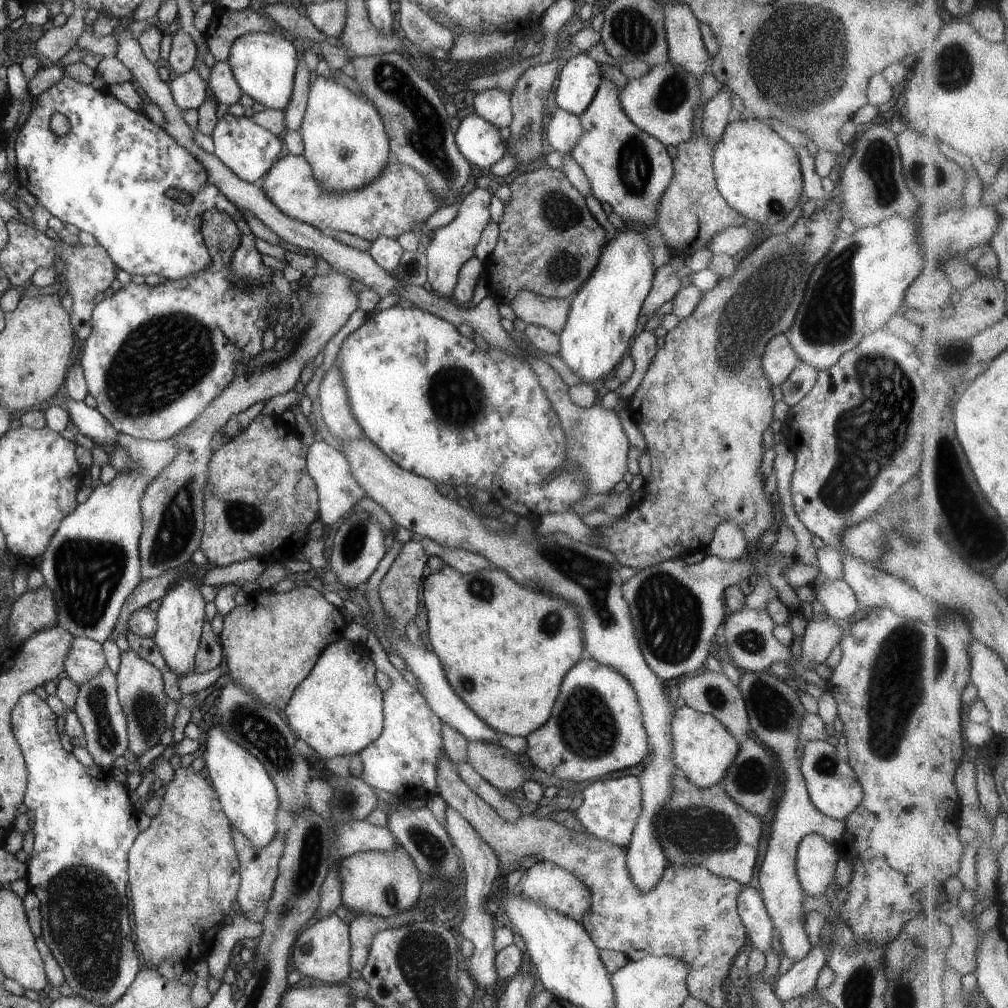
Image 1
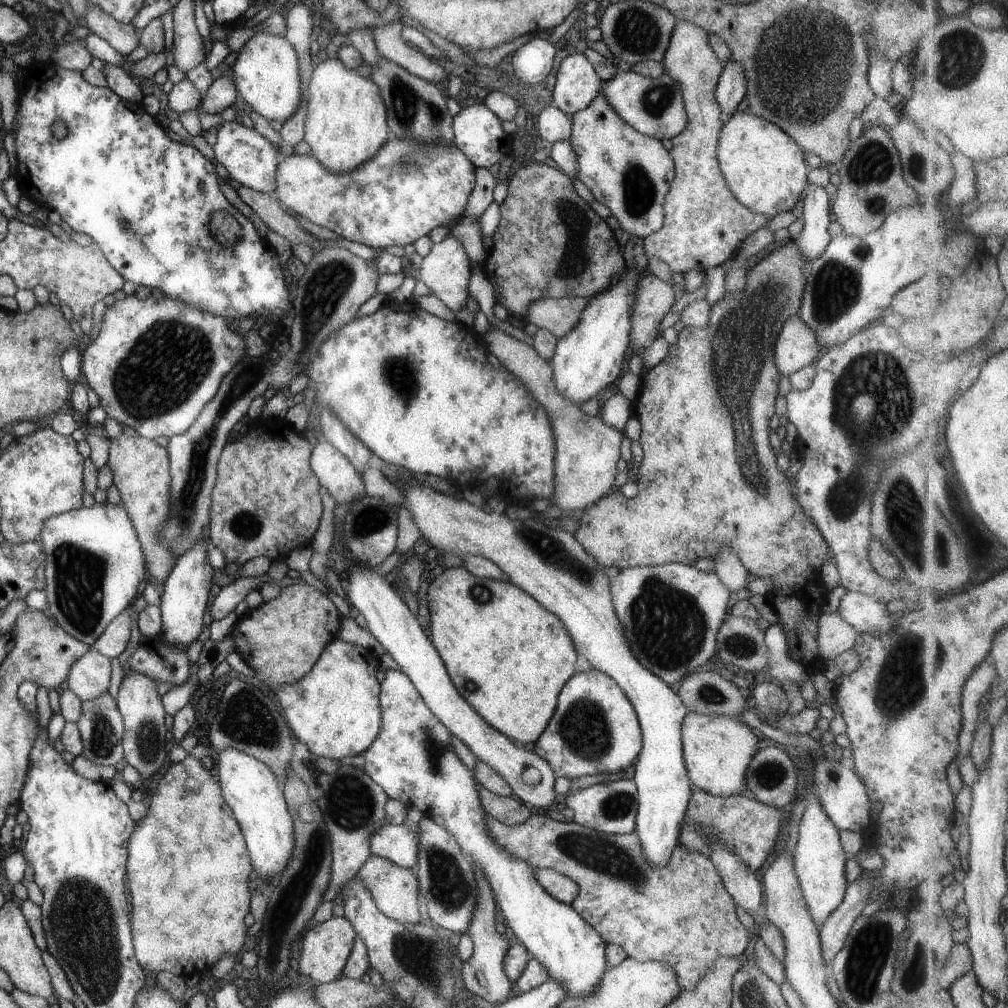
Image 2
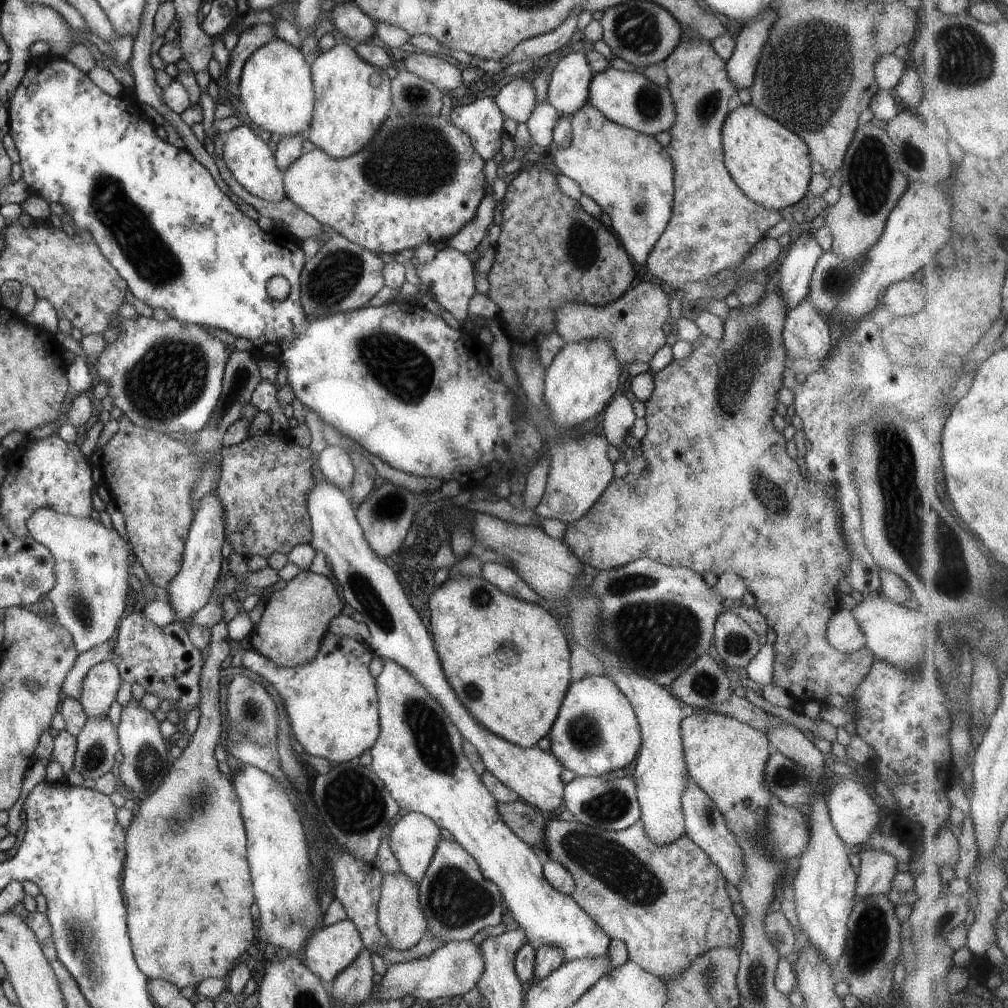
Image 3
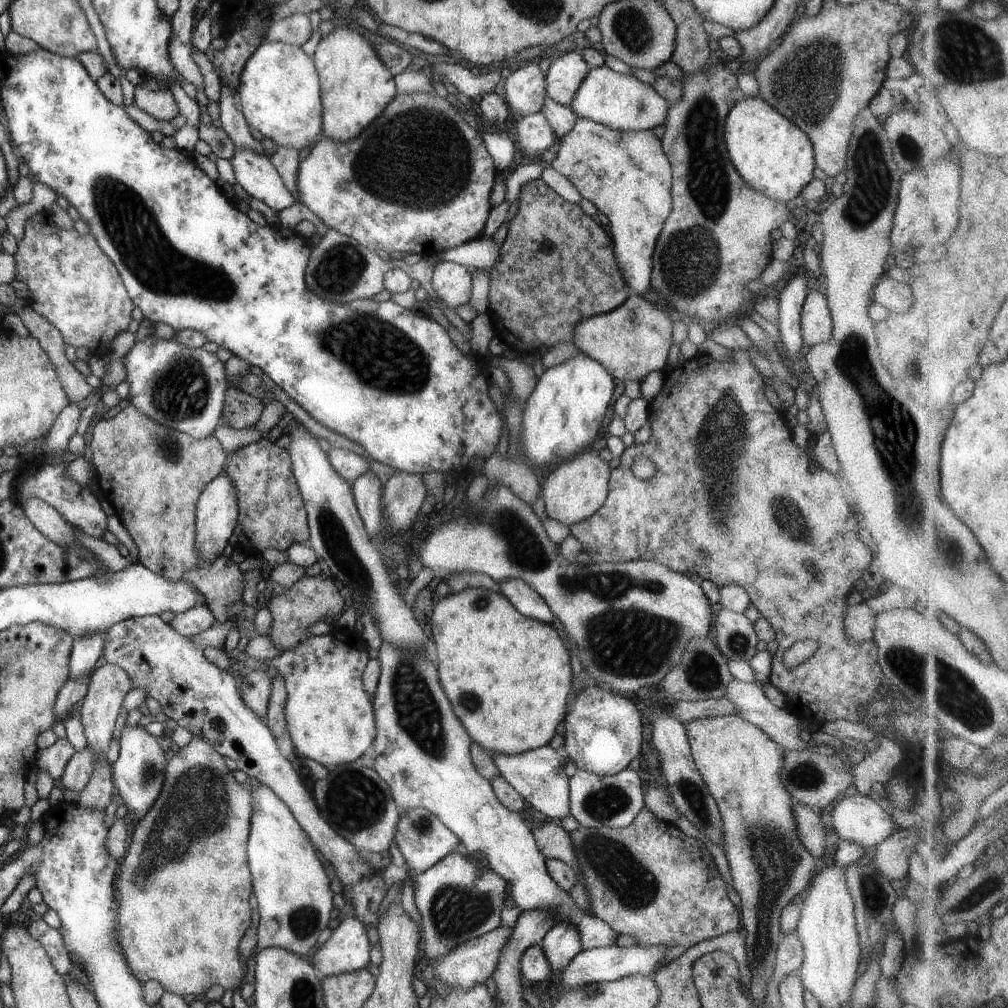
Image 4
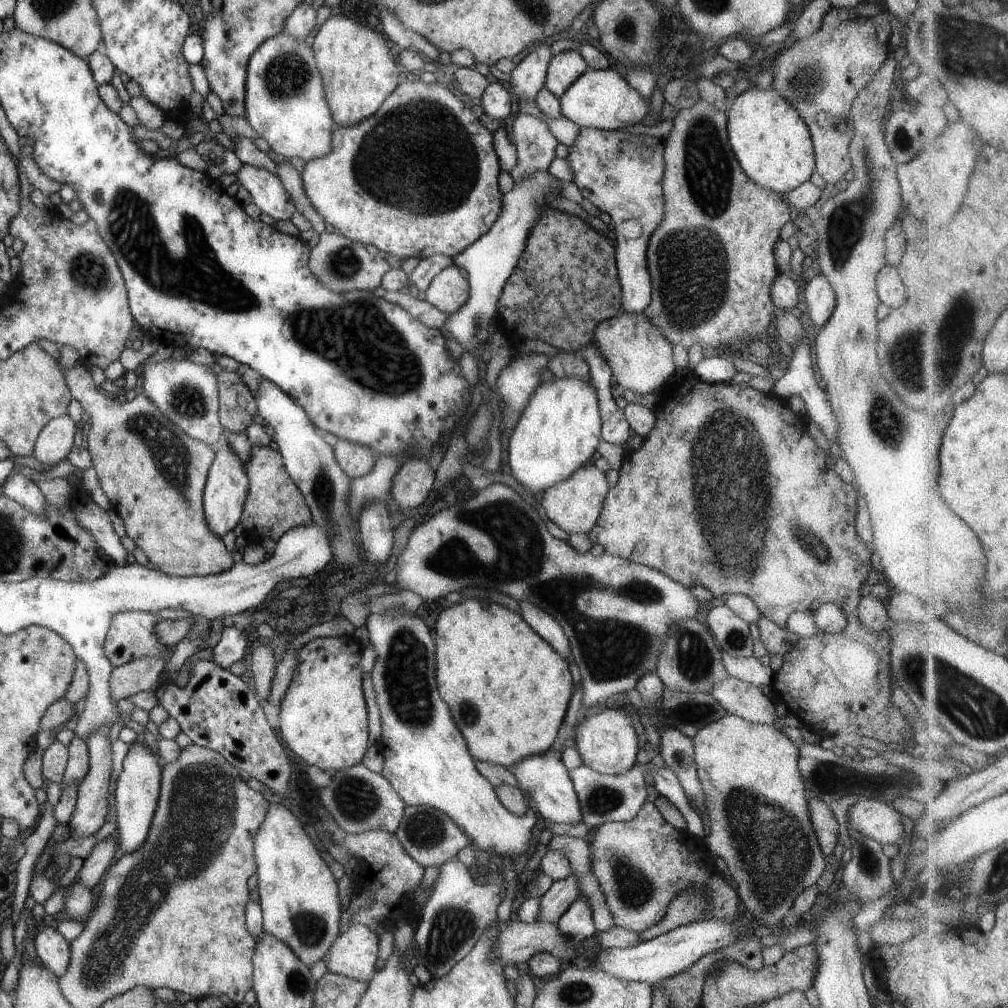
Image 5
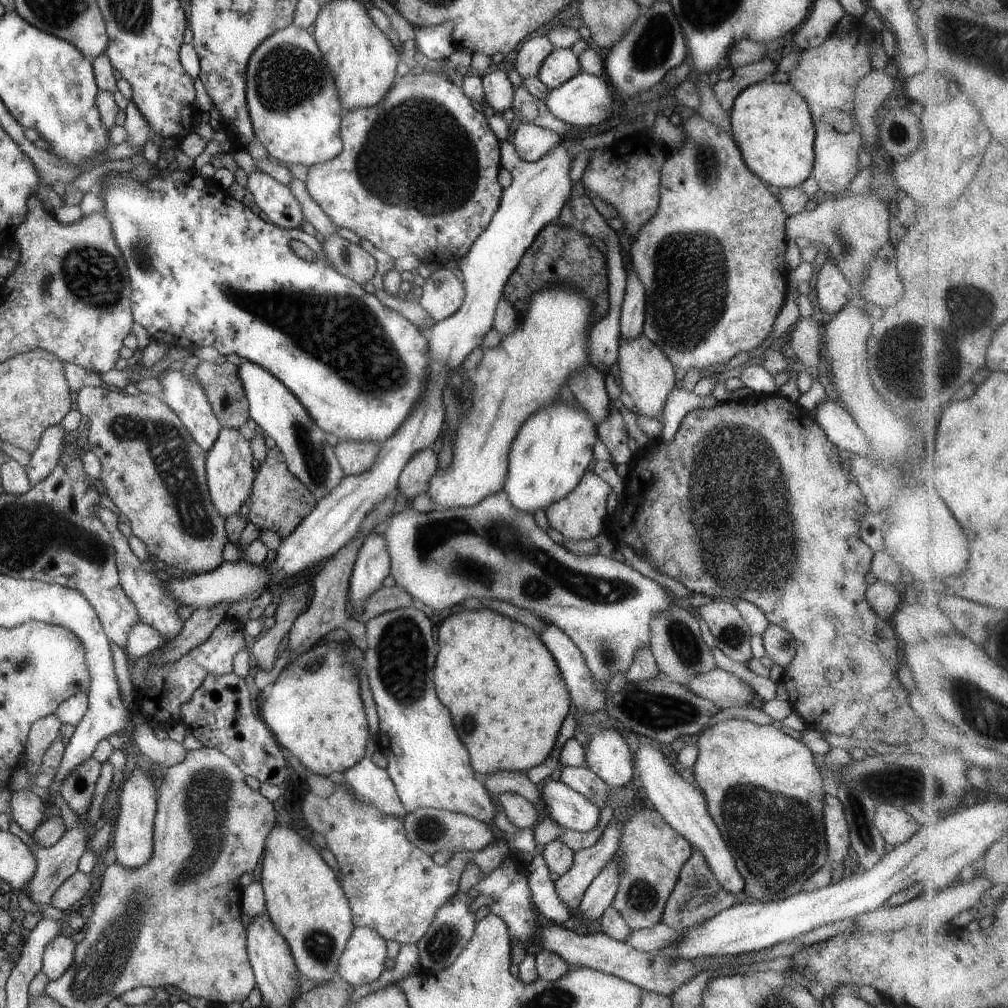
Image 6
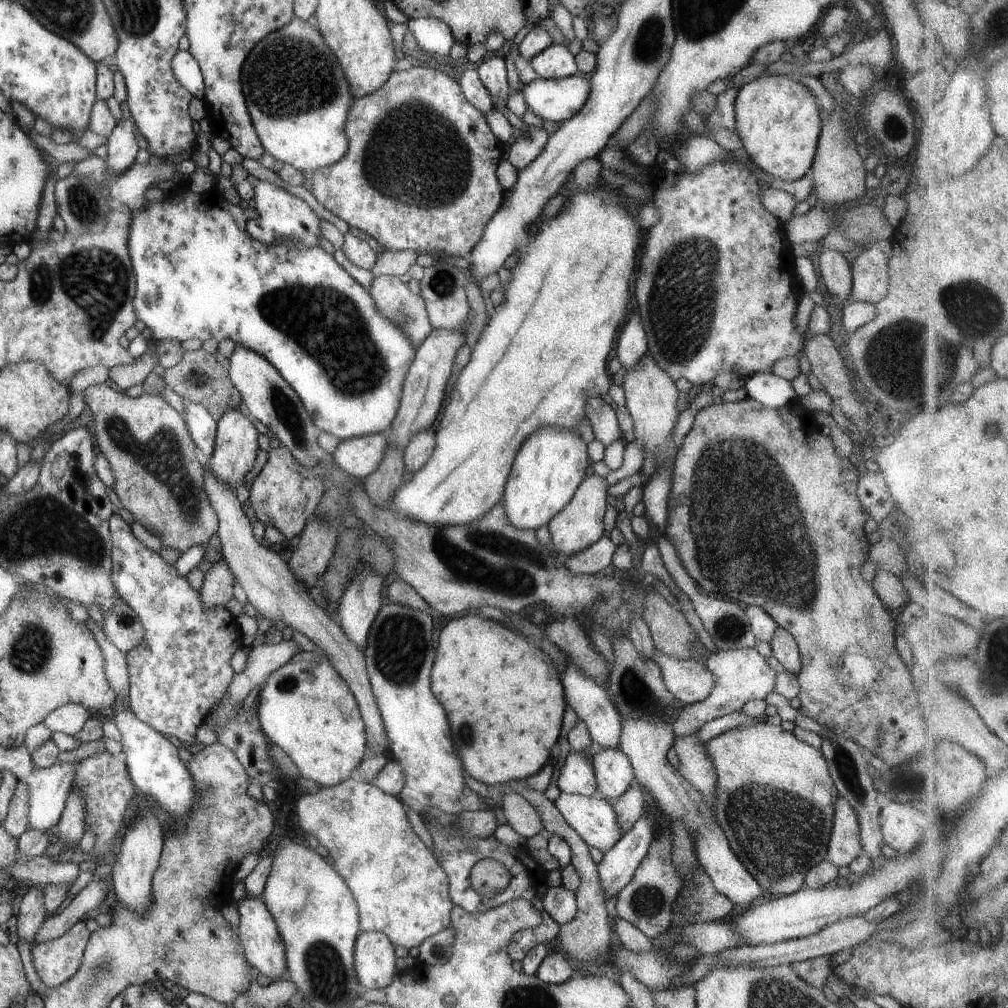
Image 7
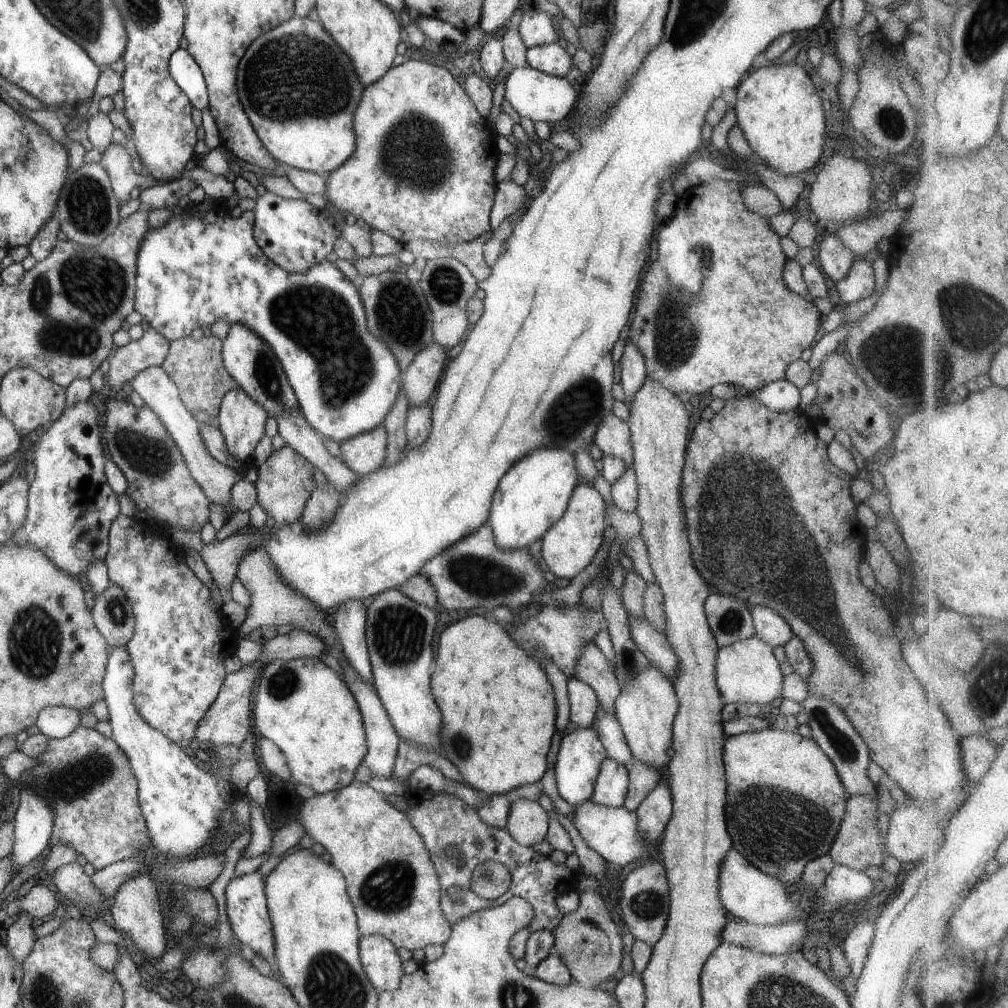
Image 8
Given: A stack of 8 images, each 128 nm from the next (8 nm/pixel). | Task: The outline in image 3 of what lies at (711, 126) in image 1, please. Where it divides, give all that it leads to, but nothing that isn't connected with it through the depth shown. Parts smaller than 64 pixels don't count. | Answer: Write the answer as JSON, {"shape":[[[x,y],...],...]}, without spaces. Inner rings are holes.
{"shape":[[[769,7],[761,18],[747,21],[734,37],[735,47],[726,61],[725,71],[736,90],[752,84],[762,45],[768,40],[775,20],[776,10]]]}

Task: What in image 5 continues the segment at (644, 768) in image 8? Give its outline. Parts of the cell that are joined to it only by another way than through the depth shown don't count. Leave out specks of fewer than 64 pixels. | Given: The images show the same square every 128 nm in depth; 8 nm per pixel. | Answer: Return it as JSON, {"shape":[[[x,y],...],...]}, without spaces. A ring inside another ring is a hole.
{"shape":[[[571,873],[567,878],[552,881],[547,892],[539,898],[539,916],[535,922],[549,922],[555,924],[559,917],[571,903],[579,896],[577,878]]]}

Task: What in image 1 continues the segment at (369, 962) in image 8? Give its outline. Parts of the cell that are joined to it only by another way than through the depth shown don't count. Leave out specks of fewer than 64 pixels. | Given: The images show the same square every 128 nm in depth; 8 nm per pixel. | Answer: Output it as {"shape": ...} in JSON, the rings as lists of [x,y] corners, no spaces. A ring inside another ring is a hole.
{"shape":[[[332,913],[321,917],[309,928],[303,928],[293,942],[293,964],[295,969],[309,978],[321,980],[329,985],[345,982],[350,972],[349,926]]]}

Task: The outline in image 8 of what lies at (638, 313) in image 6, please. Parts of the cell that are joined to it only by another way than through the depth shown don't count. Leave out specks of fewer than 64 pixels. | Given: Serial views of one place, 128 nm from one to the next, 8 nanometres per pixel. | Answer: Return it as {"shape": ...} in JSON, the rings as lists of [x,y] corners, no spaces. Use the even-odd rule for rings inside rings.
{"shape":[[[627,338],[623,347],[623,352],[618,361],[621,370],[619,370],[619,385],[625,396],[625,405],[633,400],[635,392],[641,388],[643,380],[646,378],[645,362],[641,352],[631,344],[631,340]]]}

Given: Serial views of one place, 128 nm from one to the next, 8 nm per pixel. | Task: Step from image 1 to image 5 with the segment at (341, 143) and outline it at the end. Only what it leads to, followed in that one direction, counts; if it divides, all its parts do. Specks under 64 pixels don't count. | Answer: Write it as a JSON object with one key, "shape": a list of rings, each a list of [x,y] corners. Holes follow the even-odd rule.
{"shape":[[[330,14],[319,26],[311,50],[321,74],[325,102],[334,126],[353,126],[371,116],[395,90],[400,72],[391,50],[377,30],[371,30],[344,14]]]}

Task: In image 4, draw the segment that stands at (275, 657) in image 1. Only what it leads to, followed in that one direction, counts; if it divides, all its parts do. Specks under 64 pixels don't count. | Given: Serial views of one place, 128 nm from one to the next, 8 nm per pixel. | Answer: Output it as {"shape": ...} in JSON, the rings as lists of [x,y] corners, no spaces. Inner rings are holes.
{"shape":[[[301,576],[292,586],[281,594],[269,599],[267,610],[271,616],[270,632],[267,634],[271,644],[276,650],[284,651],[295,648],[309,633],[307,628],[321,619],[335,618],[341,613],[343,599],[335,586],[329,584],[329,580],[323,580],[319,576],[315,578],[303,578]],[[307,598],[309,598],[309,610],[307,610]]]}

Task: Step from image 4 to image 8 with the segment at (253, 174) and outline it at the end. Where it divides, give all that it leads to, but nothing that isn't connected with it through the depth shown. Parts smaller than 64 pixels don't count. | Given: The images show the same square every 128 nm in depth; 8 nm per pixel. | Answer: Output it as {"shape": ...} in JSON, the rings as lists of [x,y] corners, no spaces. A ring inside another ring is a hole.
{"shape":[[[268,190],[255,199],[252,210],[253,238],[263,254],[285,272],[303,274],[311,266],[325,260],[333,250],[333,240],[340,236],[341,225],[305,199],[283,198]]]}

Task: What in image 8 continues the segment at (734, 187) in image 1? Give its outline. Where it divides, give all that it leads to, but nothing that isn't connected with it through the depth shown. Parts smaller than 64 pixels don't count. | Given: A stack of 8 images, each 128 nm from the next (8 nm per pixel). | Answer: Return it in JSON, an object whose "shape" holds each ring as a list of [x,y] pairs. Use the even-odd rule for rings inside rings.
{"shape":[[[797,63],[773,64],[749,72],[736,85],[734,104],[737,124],[751,148],[765,166],[773,168],[781,176],[803,175],[804,171],[813,168],[821,156],[823,136],[825,136],[825,118],[821,110],[821,100],[813,87],[813,82]]]}

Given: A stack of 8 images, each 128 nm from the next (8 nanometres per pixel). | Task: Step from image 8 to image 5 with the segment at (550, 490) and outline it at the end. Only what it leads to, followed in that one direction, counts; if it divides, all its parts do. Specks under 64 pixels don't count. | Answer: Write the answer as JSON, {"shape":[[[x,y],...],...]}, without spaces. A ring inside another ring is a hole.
{"shape":[[[563,376],[541,382],[537,388],[509,436],[507,462],[503,460],[501,466],[529,492],[543,493],[569,478],[589,460],[600,442],[600,414],[595,386],[591,382]]]}

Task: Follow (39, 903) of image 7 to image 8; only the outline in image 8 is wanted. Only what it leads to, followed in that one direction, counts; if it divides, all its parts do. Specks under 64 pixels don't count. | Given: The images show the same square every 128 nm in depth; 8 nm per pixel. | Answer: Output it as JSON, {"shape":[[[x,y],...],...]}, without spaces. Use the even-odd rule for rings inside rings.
{"shape":[[[19,914],[12,919],[12,923],[6,929],[5,947],[7,952],[11,954],[11,958],[15,958],[17,962],[22,962],[30,954],[34,946],[35,928],[32,927],[31,916],[29,914]]]}

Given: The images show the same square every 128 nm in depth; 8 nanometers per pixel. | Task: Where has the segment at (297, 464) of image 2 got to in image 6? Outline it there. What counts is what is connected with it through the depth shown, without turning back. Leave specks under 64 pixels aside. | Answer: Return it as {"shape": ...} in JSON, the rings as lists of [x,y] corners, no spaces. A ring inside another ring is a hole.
{"shape":[[[275,446],[269,448],[263,462],[259,462],[246,503],[249,522],[259,531],[271,530],[283,538],[295,530],[295,526],[311,512],[316,502],[313,494],[301,484],[301,480],[287,470],[285,457]]]}

